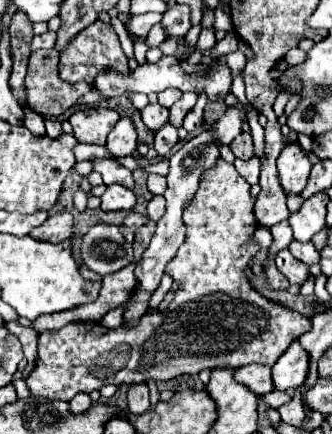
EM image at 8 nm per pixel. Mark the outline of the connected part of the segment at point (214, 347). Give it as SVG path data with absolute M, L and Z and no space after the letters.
M218 158L214 168L206 170L200 178L198 190L190 204L184 208L186 238L178 254L168 262L166 274L178 284L174 300L164 312L142 316L136 328L104 328L102 324L72 322L54 332L42 332L38 336L38 360L36 368L26 380L32 396L48 400L70 402L76 394L90 394L106 384L140 384L148 380L172 380L182 374L198 374L200 370L216 366L240 368L246 364L274 366L286 348L298 340L310 328L310 318L296 310L290 310L278 302L262 296L248 280L248 264L258 254L260 246L252 240L258 220L254 216L256 198L250 194L250 184L238 176L234 164Z

